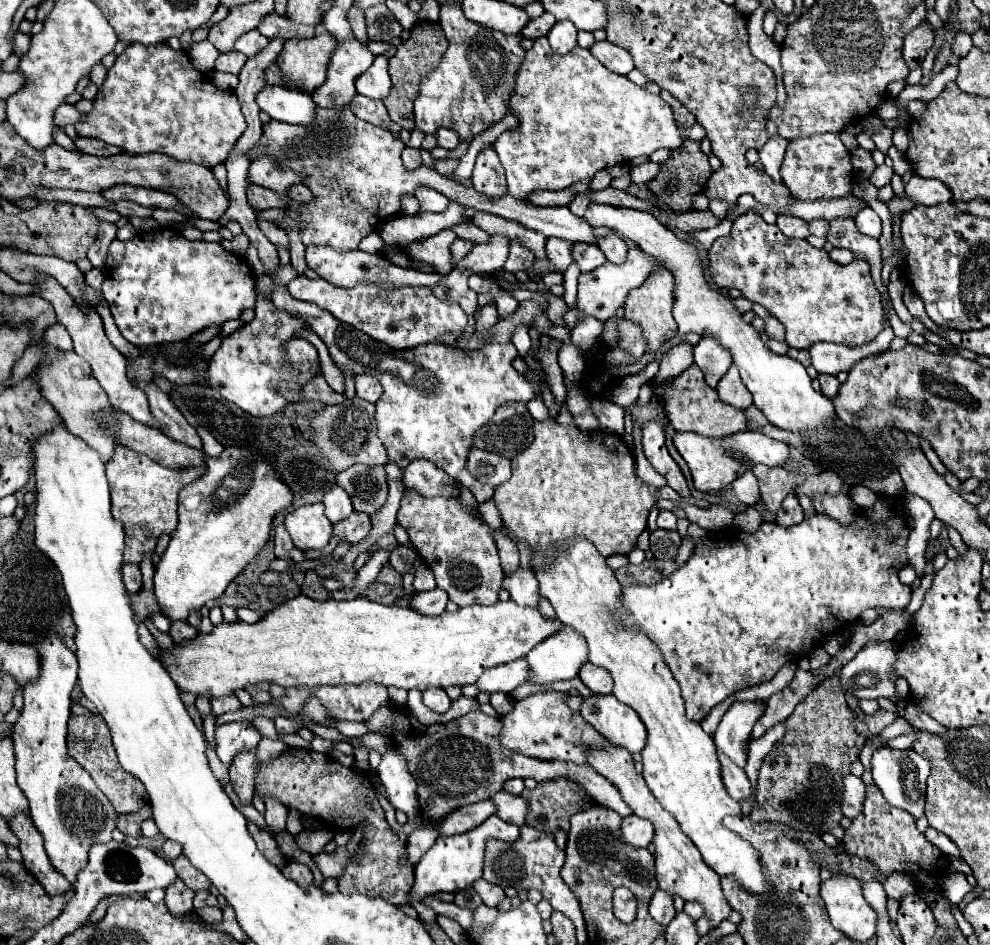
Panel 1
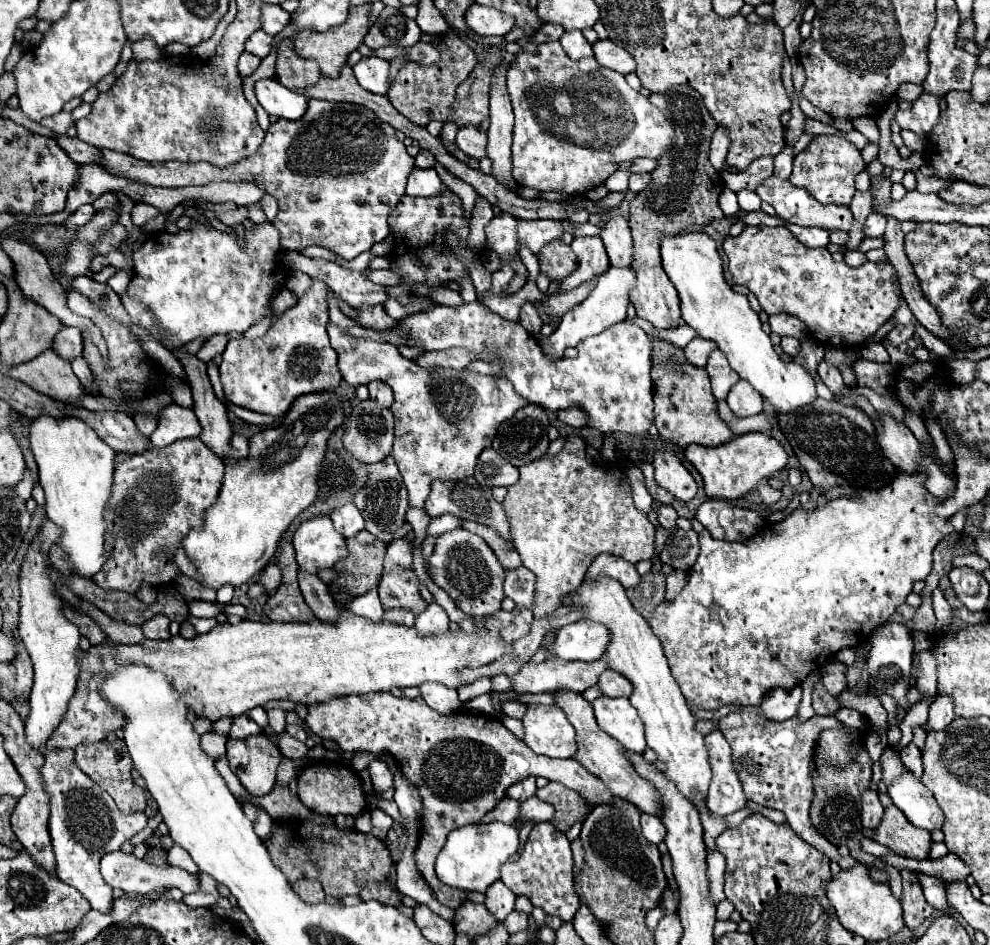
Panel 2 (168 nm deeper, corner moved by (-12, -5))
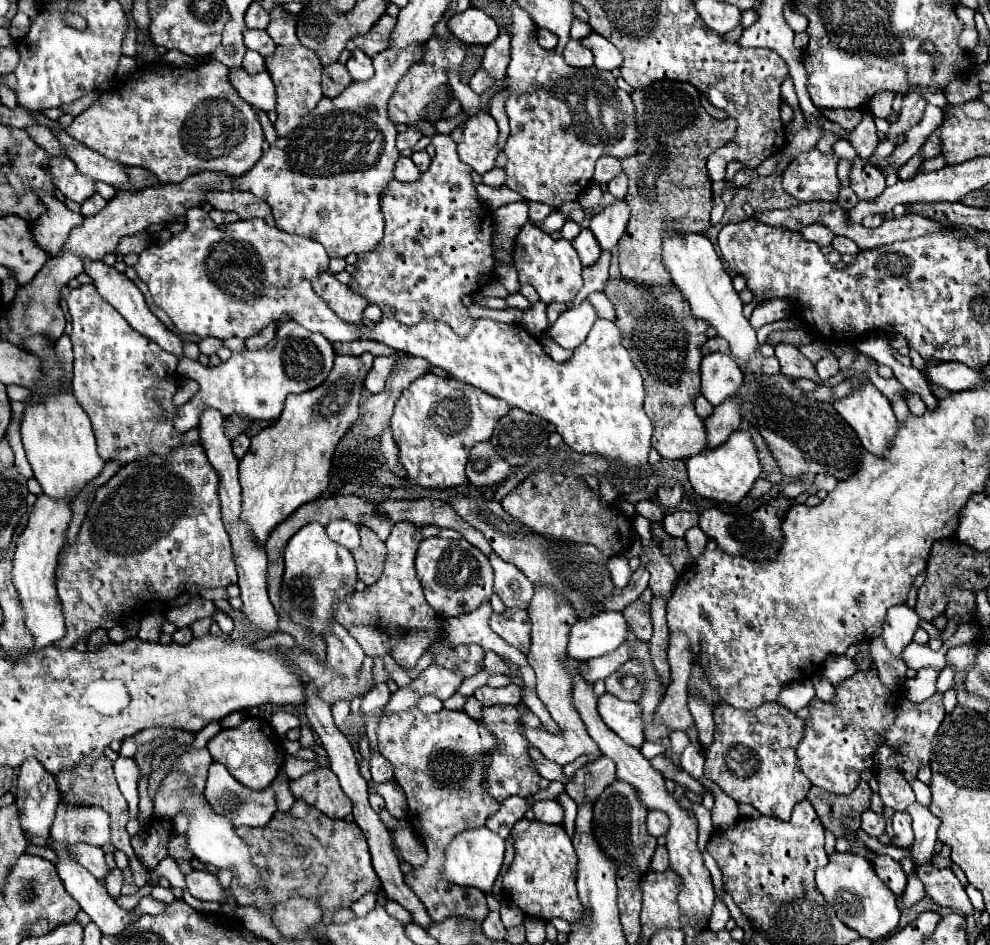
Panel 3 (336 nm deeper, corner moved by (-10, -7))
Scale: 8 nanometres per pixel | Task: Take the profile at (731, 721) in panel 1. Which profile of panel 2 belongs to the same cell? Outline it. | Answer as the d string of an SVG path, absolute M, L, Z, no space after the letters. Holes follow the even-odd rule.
M795 685L793 689L769 691L759 707L763 711L763 719L787 721L787 719L795 717L799 703L801 703L801 685Z

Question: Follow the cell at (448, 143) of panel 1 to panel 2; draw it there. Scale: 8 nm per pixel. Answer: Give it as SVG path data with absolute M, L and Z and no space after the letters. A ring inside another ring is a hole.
M465 125L459 129L457 133L457 147L475 159L483 159L485 153L485 145L487 145L487 133L481 131L479 125Z

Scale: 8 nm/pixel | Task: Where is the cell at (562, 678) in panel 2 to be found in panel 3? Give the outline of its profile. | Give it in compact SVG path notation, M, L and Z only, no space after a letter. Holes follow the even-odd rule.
M619 645L613 653L607 653L603 657L595 657L595 659L589 659L581 665L581 677L587 681L587 683L595 683L599 679L607 679L617 667L621 667L627 659L629 659L629 645Z

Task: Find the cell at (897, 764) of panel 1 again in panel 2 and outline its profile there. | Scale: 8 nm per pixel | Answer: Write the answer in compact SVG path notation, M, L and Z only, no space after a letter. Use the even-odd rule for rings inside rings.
M907 771L905 775L901 775L889 787L889 797L915 827L925 831L943 827L941 807L937 805L933 793L913 773Z

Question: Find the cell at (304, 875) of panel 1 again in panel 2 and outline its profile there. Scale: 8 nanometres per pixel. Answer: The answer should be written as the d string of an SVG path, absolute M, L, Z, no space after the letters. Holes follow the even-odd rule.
M301 879L301 881L295 881L291 887L293 887L295 893L299 893L299 897L305 903L321 903L321 901L325 901L323 887L321 887L321 883L317 879Z

